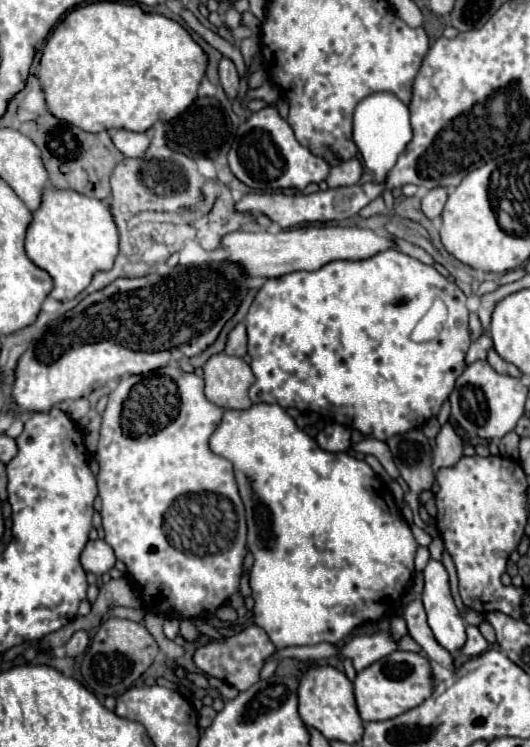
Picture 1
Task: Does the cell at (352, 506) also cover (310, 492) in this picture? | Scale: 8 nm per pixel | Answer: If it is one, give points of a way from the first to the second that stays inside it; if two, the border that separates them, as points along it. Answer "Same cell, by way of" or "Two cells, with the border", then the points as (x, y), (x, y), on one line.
Same cell, by way of (335, 493)

